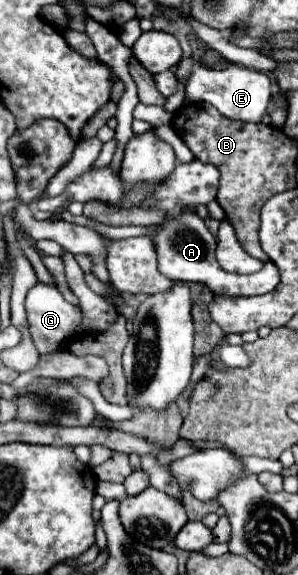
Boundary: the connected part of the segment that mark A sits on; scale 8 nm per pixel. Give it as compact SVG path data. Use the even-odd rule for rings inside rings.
M178 207L174 213L168 215L166 223L158 225L156 231L152 233L152 241L156 247L158 255L158 271L172 279L172 281L196 281L204 283L210 287L214 295L224 295L224 297L250 297L250 295L262 295L280 283L280 271L272 261L266 261L264 267L258 273L250 275L240 275L240 273L226 273L216 259L216 239L204 225L204 221L196 215L190 213L188 207Z

